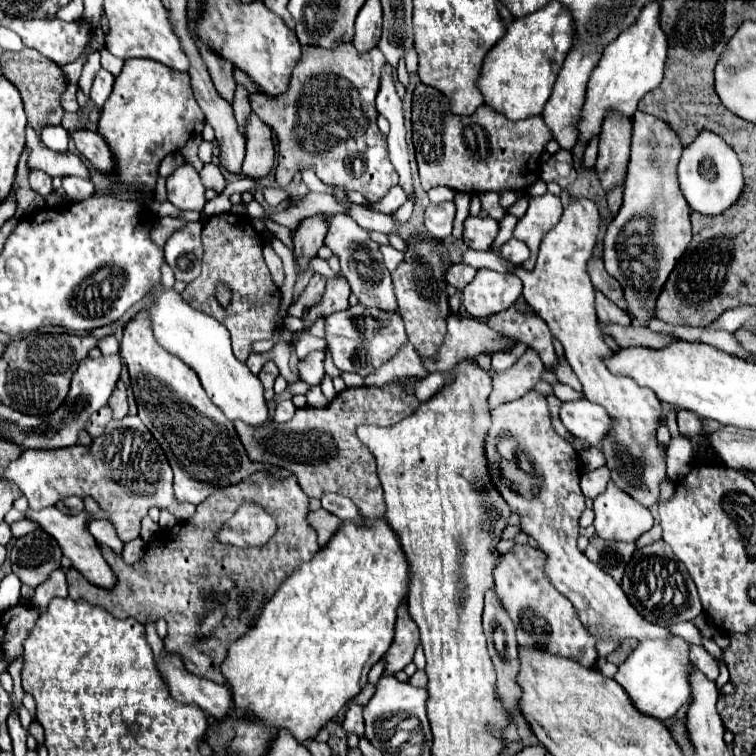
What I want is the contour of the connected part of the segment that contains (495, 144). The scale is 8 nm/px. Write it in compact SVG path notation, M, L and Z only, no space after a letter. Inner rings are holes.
M417 83L413 91L413 145L419 177L425 191L437 185L463 193L503 193L505 189L525 189L541 177L541 153L553 139L541 115L511 121L493 107L479 107L477 119L453 115L449 99L435 87ZM535 159L535 163L531 163ZM535 165L535 167L531 167ZM519 175L525 185L519 185Z

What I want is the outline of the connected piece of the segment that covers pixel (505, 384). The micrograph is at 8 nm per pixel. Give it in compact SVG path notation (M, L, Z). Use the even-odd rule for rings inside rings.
M527 349L521 359L505 373L493 377L493 391L489 395L489 409L523 397L541 379L545 367L535 349Z

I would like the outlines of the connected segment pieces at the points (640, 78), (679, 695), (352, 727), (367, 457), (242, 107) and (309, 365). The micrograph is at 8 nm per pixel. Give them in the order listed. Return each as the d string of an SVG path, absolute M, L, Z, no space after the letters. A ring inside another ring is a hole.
M651 1L641 9L639 17L633 25L623 29L615 41L611 41L597 69L593 69L593 77L587 85L583 121L579 125L579 139L589 141L593 135L601 133L601 121L609 109L615 109L627 117L633 117L637 111L639 99L653 91L663 79L663 63L667 57L667 37L661 31L661 1Z
M669 635L663 639L641 641L627 661L619 665L615 681L629 693L629 697L633 697L637 709L665 721L691 699L691 669L693 663L689 659L689 643L677 635Z
M351 703L351 707L345 713L343 727L345 727L347 733L357 733L357 735L363 733L363 727L365 727L365 721L363 721L363 705Z
M407 379L393 381L393 383L387 383L383 387L345 389L327 407L323 407L323 409L315 409L315 407L301 407L301 409L297 409L295 415L293 415L293 419L287 421L287 423L267 421L263 425L251 427L251 425L247 425L243 421L235 421L235 429L237 429L237 433L239 433L239 437L241 437L241 441L245 445L245 449L249 453L249 459L251 461L269 463L269 465L275 465L279 469L291 471L299 479L301 489L311 499L321 499L325 493L345 495L345 497L349 497L359 507L359 513L363 517L375 519L379 515L385 515L383 489L381 489L381 483L379 483L379 477L377 477L375 457L373 457L373 453L365 445L361 445L359 437L355 435L355 429L359 425L381 425L381 427L395 425L401 419L405 419L409 413L413 413L413 409L417 409L419 401L417 401L417 397L413 393L405 393L403 391L405 381Z
M237 85L235 89L235 97L233 97L233 109L235 109L235 119L239 123L239 129L243 131L243 125L251 113L251 105L249 105L249 91L243 85Z
M313 351L303 361L299 361L299 377L309 385L321 385L325 377L325 351Z

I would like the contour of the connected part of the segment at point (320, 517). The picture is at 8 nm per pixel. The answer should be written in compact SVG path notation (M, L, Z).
M320 508L319 511L311 511L309 513L309 523L317 531L317 535L319 535L319 545L325 545L329 541L329 537L337 531L341 519Z

